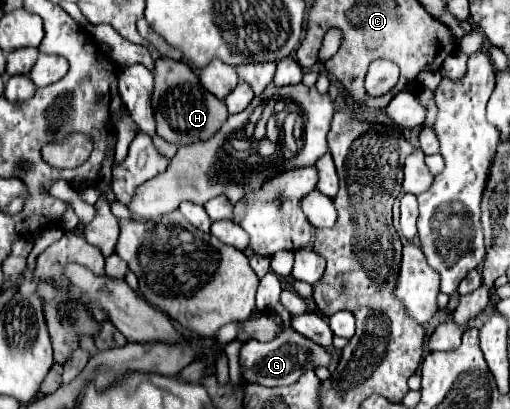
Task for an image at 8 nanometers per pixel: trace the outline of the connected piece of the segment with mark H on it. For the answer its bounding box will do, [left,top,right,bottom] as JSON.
[152,58,228,146]

